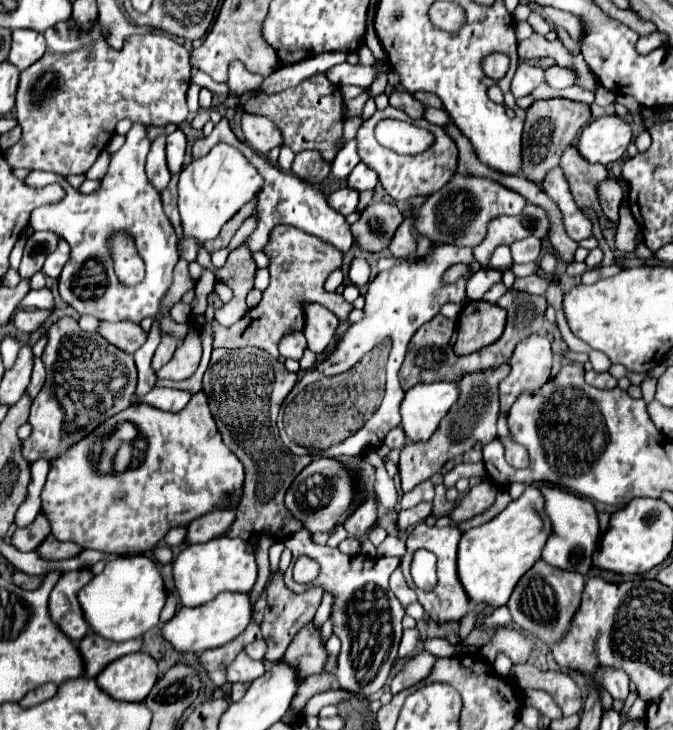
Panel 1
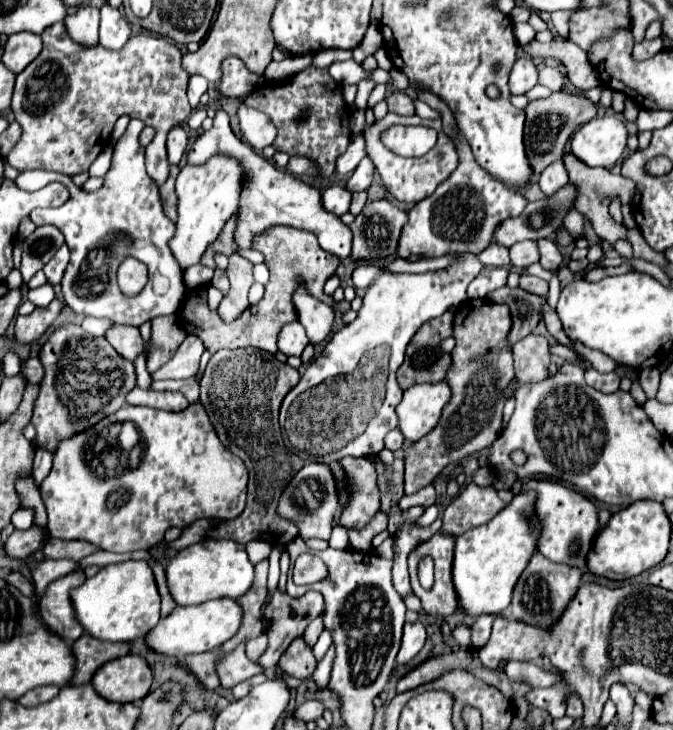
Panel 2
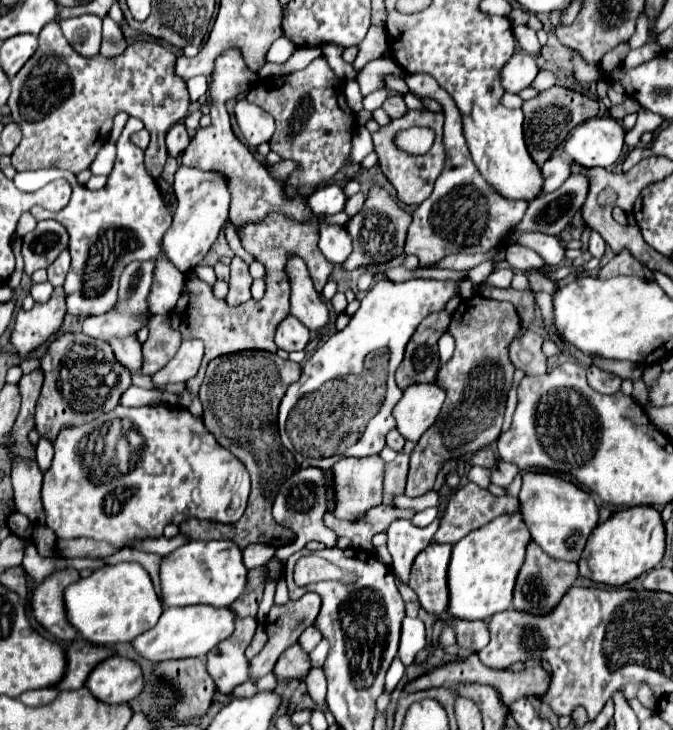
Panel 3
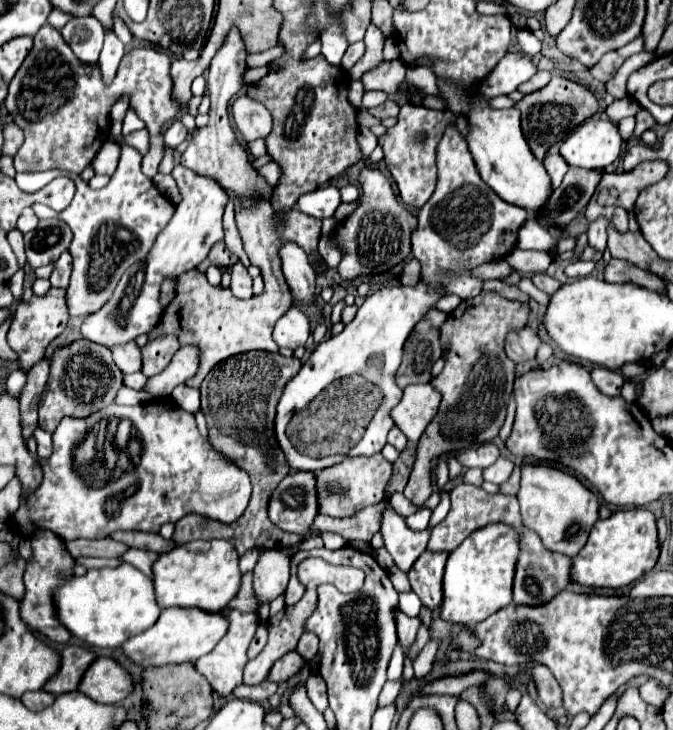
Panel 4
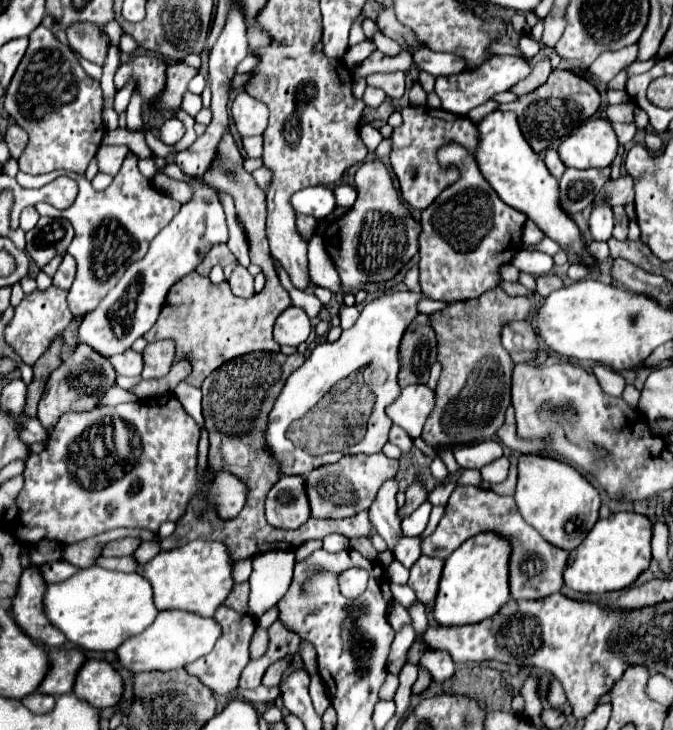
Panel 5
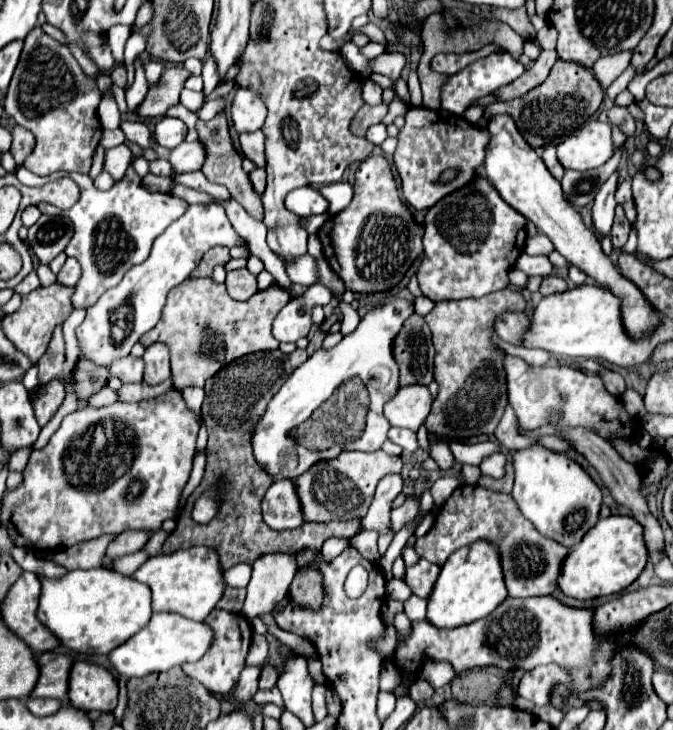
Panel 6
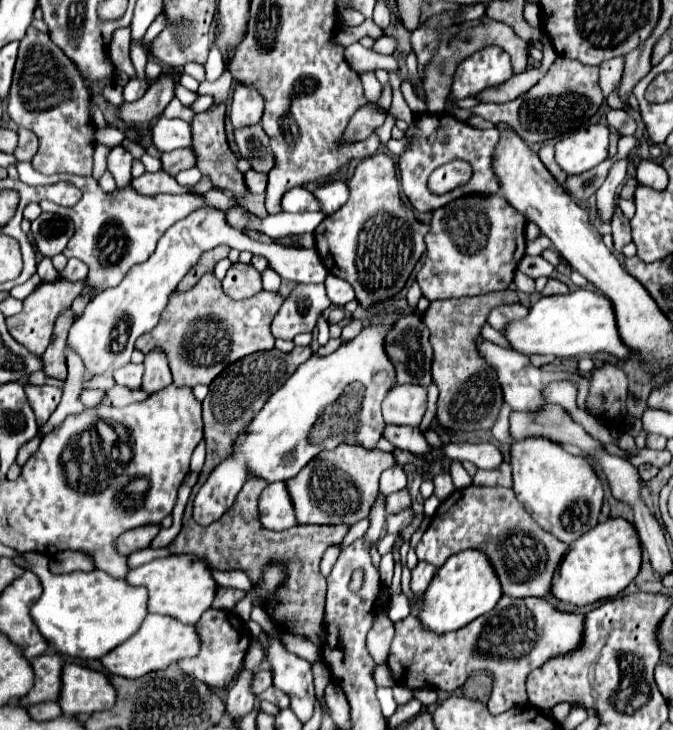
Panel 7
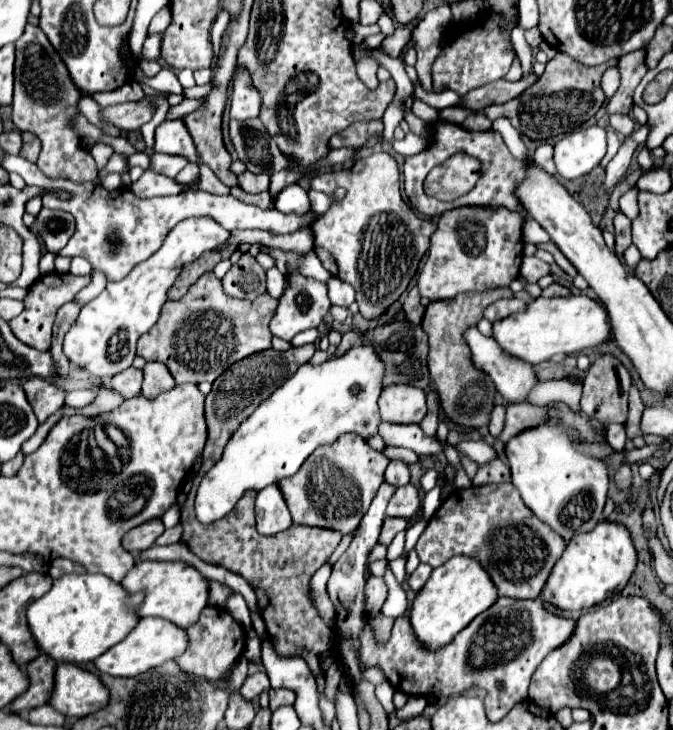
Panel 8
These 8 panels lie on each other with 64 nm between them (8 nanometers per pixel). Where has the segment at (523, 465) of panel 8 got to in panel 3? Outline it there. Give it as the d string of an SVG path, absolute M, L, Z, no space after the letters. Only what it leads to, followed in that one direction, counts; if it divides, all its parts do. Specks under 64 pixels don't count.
M522 472L522 490L520 490L520 508L524 522L532 538L540 544L540 548L556 560L578 562L590 532L598 524L598 506L594 498L560 476L550 472Z

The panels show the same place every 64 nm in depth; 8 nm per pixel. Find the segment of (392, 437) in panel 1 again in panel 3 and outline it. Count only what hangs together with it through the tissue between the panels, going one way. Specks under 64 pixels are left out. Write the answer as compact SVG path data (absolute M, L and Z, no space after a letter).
M394 428L394 430L390 430L388 432L388 436L386 436L386 444L392 448L392 450L396 450L396 452L402 452L402 448L404 448L404 436Z

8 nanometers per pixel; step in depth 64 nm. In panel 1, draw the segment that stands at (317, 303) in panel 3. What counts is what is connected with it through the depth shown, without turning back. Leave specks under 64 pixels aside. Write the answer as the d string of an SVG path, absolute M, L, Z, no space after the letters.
M304 304L304 336L312 352L324 352L334 340L338 318L320 304Z

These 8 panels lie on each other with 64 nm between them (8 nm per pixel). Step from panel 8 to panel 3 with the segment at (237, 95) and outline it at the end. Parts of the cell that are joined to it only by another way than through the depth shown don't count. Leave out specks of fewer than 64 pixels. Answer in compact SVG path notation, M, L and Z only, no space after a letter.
M246 98L238 100L234 106L234 116L242 136L250 148L256 148L262 142L268 142L274 134L274 120L260 106L248 102Z

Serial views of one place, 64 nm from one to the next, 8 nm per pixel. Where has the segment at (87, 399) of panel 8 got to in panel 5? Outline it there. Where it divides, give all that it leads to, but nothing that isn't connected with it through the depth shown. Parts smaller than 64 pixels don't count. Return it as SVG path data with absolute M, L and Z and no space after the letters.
M112 386L104 392L100 404L102 406L116 406L116 404L122 404L122 402L136 402L136 398L132 394L128 394L128 390L122 390L118 386Z

